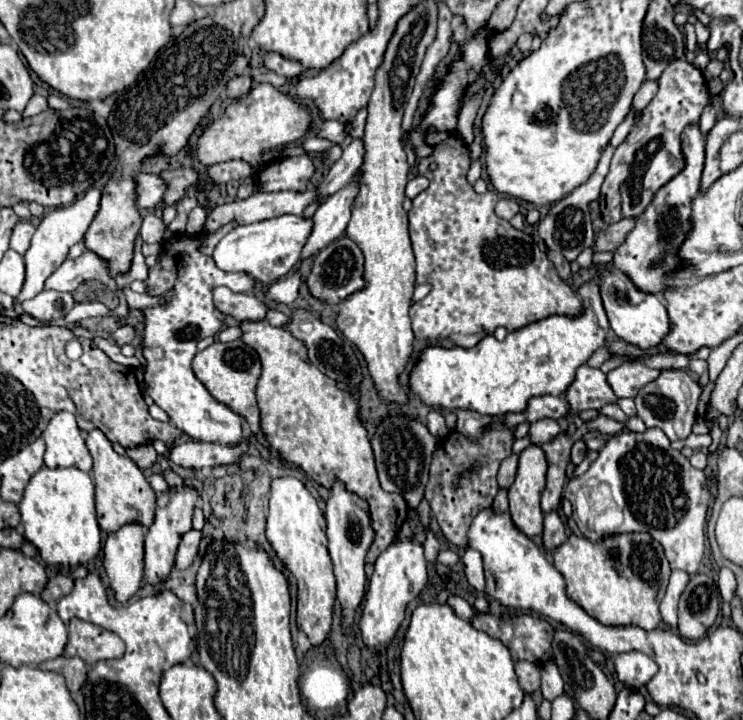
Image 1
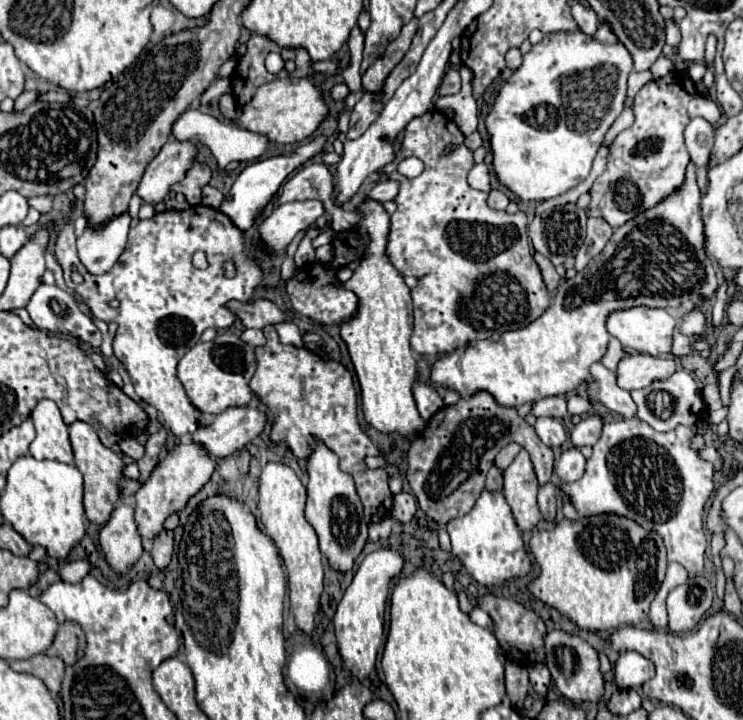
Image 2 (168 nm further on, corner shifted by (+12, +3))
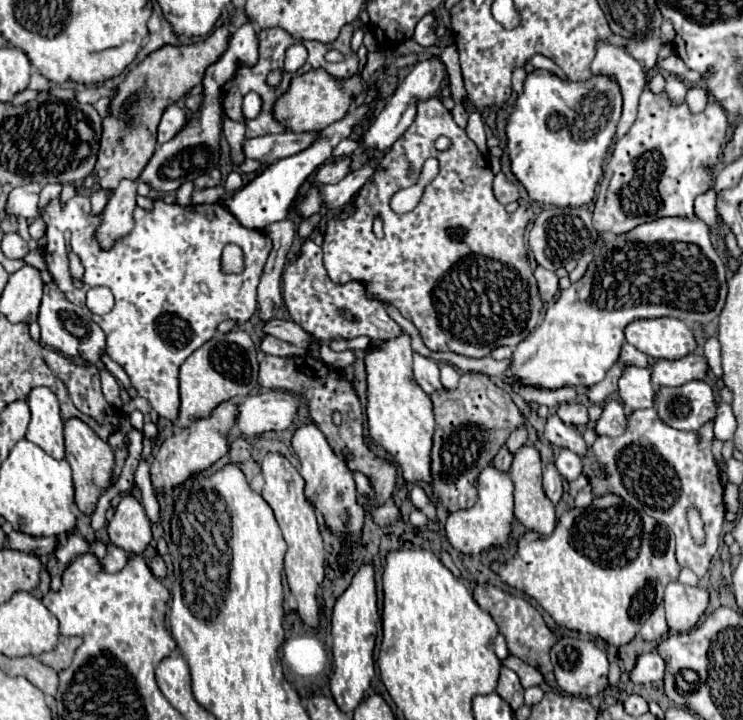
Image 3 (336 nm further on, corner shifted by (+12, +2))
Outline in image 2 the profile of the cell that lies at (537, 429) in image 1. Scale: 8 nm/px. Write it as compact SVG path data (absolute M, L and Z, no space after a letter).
M538 417L534 429L536 429L538 437L542 439L542 443L546 443L548 447L560 447L564 441L568 441L568 431L564 429L564 425L558 419Z

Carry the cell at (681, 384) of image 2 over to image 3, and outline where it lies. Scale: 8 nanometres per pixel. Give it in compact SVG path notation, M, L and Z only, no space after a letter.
M704 380L676 388L658 388L654 396L658 418L676 430L698 430L716 416L716 396Z

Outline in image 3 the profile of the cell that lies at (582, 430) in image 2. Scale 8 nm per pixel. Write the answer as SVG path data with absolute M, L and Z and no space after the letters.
M612 400L604 406L602 416L594 426L598 436L620 436L626 430L626 410L618 400Z

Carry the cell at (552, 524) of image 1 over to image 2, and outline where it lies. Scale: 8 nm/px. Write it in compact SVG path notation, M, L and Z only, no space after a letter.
M552 481L544 483L538 493L538 505L546 521L554 521L556 517L556 487Z

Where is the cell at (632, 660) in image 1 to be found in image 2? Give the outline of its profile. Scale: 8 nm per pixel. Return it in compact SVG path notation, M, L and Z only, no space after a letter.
M626 651L620 655L620 659L614 665L614 675L618 687L642 687L646 681L654 677L656 669L650 659L642 657L636 651Z

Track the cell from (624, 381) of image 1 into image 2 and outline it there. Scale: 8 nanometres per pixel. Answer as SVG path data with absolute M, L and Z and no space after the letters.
M634 355L618 363L618 385L622 389L644 389L652 381L668 379L678 369L676 357L652 357L652 355Z

